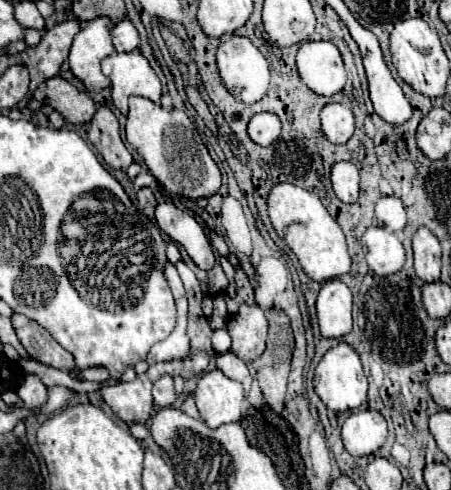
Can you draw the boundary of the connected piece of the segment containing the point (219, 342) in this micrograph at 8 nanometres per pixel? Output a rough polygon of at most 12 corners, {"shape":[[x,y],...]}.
{"shape":[[225,328],[213,330],[213,350],[223,354],[231,348],[231,336]]}

